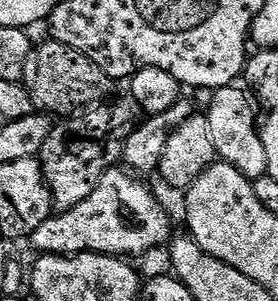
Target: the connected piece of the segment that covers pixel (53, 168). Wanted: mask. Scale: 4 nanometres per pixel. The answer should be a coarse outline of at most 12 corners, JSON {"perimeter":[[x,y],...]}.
{"perimeter":[[88,107],[54,125],[39,155],[58,211],[122,157],[125,114]]}

